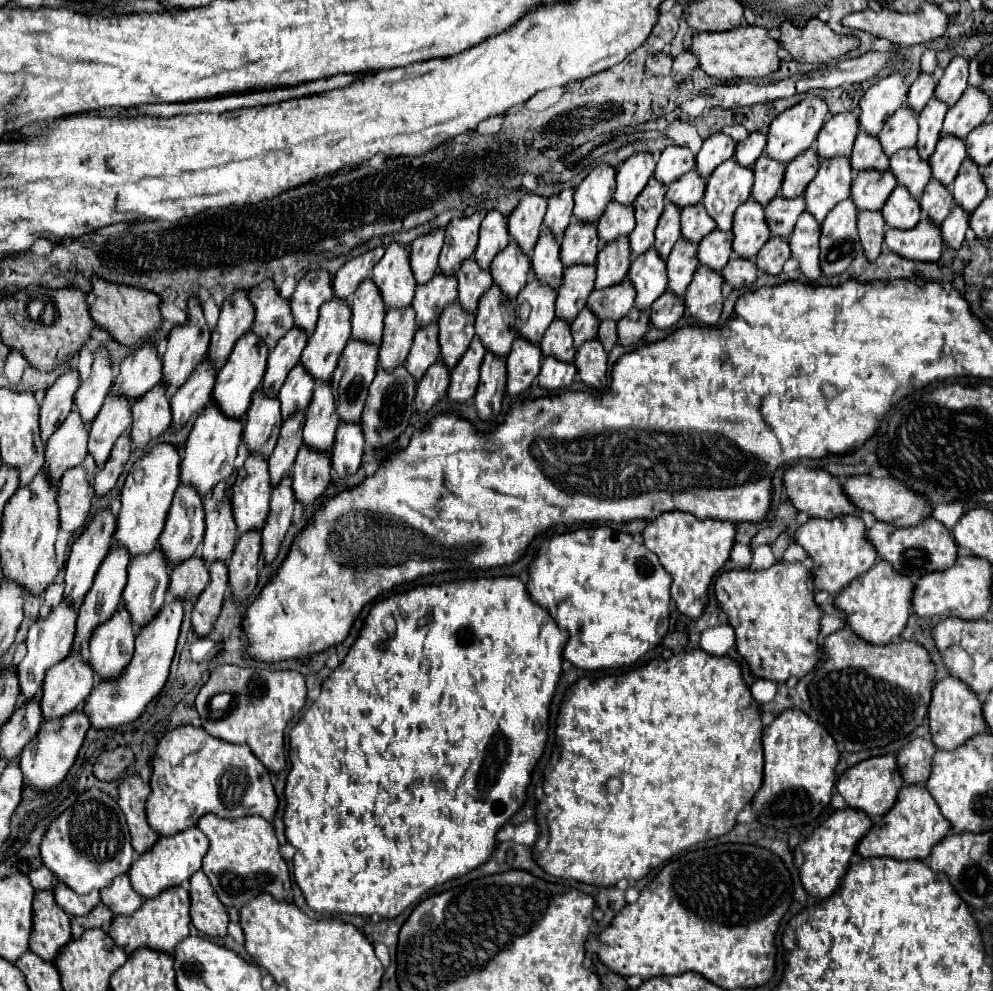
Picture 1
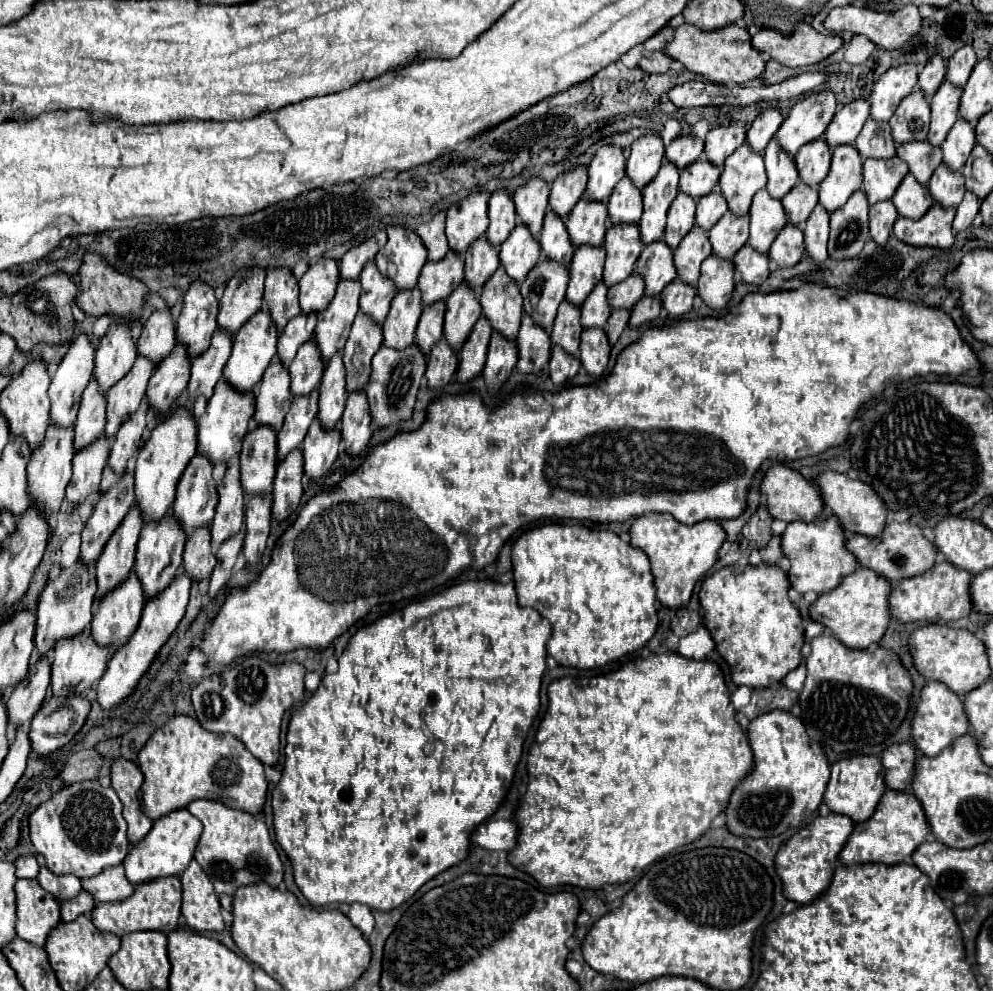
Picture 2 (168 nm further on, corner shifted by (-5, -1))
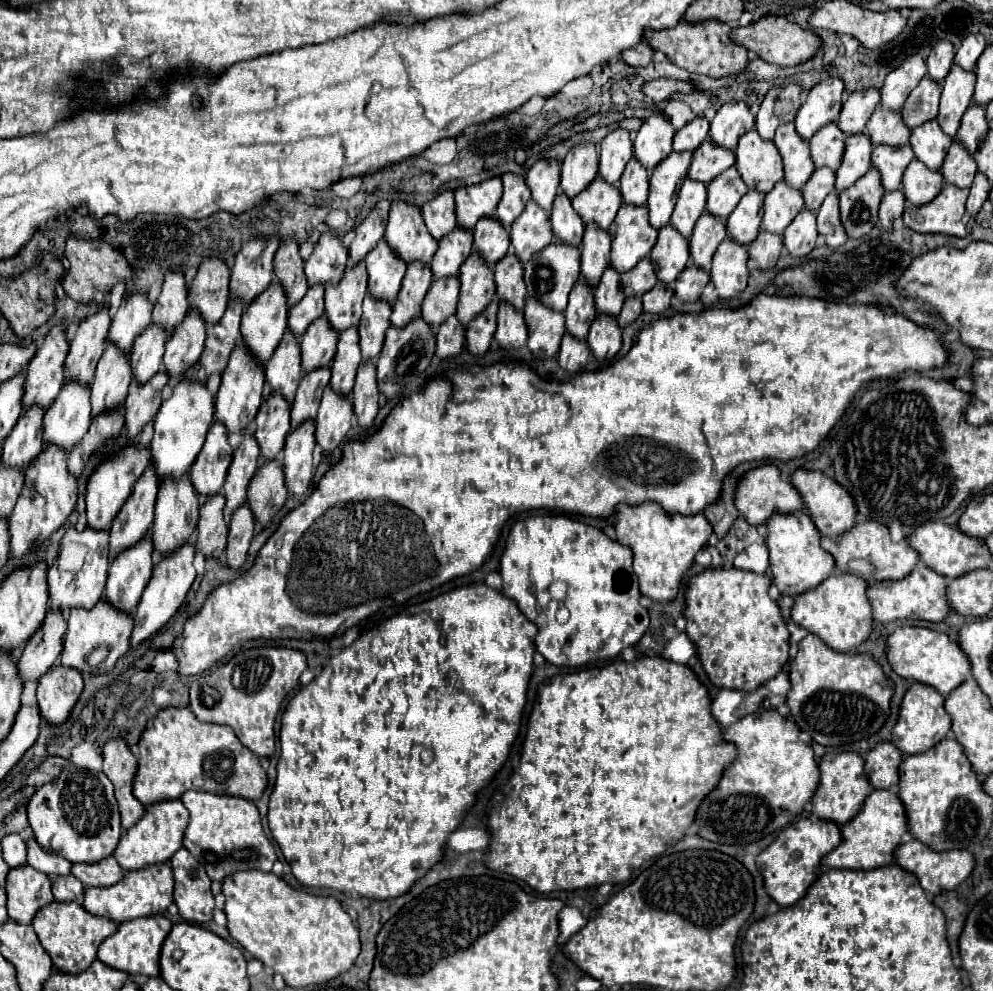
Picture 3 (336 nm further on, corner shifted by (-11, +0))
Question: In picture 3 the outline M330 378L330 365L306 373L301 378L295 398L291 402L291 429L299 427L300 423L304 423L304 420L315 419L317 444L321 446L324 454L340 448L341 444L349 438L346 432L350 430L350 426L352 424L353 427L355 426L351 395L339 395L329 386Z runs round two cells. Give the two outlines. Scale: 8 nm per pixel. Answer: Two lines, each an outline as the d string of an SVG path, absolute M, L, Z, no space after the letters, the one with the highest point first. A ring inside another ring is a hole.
M330 365L306 373L296 389L291 402L291 429L299 427L304 420L316 419L320 399L324 389L329 386L331 378Z
M331 386L324 389L316 413L316 440L324 454L330 453L349 438L346 432L355 426L351 395L339 395Z

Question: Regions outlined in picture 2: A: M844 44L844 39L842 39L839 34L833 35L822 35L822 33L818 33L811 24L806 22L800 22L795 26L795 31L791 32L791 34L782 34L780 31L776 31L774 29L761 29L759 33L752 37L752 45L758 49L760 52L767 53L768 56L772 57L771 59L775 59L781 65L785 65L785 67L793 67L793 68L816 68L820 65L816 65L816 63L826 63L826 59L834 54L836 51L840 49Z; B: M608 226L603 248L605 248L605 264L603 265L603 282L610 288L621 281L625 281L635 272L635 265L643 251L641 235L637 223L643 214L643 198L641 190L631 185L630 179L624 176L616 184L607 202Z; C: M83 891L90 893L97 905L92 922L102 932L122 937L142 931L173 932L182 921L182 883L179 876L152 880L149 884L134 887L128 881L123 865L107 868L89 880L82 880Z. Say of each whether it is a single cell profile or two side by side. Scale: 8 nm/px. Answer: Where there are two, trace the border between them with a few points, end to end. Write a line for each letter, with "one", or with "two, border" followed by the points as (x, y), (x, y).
A: one
B: two, border (608, 225), (622, 224), (636, 225)
C: two, border (135, 888), (124, 900), (96, 903)

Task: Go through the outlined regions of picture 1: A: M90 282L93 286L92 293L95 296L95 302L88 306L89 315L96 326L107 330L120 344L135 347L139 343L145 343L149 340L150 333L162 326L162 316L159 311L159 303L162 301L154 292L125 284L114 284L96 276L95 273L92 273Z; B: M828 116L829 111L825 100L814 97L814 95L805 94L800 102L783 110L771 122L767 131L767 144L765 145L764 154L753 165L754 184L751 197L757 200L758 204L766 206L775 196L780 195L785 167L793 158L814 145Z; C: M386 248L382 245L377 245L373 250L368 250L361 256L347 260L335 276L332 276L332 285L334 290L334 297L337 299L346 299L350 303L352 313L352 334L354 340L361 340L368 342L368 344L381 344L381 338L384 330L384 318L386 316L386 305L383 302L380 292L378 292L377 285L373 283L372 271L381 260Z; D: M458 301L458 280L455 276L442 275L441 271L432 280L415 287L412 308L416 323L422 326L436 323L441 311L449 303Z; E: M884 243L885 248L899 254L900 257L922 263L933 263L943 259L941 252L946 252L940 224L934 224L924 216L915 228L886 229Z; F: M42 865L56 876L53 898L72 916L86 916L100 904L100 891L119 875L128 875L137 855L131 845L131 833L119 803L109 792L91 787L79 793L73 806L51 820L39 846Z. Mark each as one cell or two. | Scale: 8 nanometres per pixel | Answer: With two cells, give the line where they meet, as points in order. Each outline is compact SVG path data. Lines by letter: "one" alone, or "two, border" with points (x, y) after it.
A: one
B: two, border (764, 154), (776, 159), (784, 167)
C: two, border (371, 279), (367, 278), (346, 299)
D: one
E: one
F: two, border (57, 880), (65, 883), (80, 894), (91, 890), (99, 891)

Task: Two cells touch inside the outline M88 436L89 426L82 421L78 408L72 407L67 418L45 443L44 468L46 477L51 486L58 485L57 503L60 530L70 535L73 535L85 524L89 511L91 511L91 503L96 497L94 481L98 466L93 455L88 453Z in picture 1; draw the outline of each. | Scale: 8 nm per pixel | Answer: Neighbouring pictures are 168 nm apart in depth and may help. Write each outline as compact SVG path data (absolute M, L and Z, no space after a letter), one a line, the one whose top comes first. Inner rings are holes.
M72 407L64 422L45 443L44 468L51 486L58 485L66 470L77 467L88 454L89 426L82 421L77 407Z
M88 453L81 464L61 476L57 495L61 531L73 535L85 524L96 497L94 481L97 472L97 463Z

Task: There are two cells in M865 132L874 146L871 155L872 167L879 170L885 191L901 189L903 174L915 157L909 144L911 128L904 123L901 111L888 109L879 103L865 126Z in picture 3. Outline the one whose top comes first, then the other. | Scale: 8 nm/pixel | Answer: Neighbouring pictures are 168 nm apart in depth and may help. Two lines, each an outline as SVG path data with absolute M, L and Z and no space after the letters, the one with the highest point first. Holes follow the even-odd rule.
M879 103L865 126L865 132L874 147L888 144L892 147L904 147L909 143L911 128L904 123L901 111L894 111Z
M909 143L904 147L877 144L873 148L872 167L879 170L885 191L892 192L902 188L903 174L914 157L914 152Z

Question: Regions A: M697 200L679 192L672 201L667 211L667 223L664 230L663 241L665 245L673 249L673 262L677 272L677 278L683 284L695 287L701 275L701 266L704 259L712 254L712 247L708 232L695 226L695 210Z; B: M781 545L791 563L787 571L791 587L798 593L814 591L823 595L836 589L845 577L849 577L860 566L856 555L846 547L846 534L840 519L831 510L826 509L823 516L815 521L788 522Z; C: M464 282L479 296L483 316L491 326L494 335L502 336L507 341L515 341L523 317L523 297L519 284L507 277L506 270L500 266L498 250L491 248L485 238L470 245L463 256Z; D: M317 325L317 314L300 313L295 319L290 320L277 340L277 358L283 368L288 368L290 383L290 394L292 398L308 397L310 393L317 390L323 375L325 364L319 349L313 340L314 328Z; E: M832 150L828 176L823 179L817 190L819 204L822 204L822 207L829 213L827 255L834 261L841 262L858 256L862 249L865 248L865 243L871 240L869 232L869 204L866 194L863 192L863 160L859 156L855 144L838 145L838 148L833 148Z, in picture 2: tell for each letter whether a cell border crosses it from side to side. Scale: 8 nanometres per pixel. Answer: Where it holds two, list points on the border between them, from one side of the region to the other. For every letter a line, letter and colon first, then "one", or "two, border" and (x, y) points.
A: two, border (695, 226), (679, 241), (675, 250)
B: one
C: two, border (500, 266), (487, 279), (481, 287), (479, 294)
D: two, border (312, 340), (304, 343), (296, 351), (296, 355), (288, 368)
E: two, border (862, 190), (857, 190), (842, 206), (829, 214)

